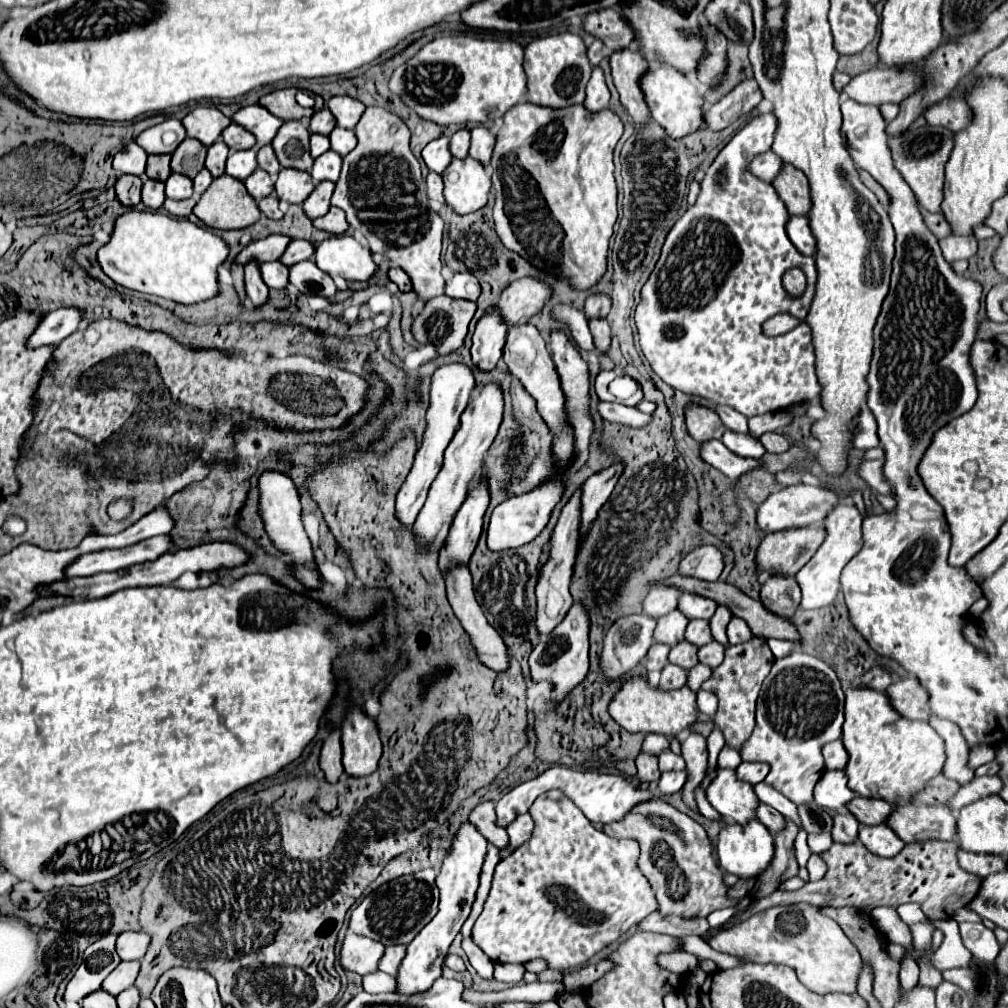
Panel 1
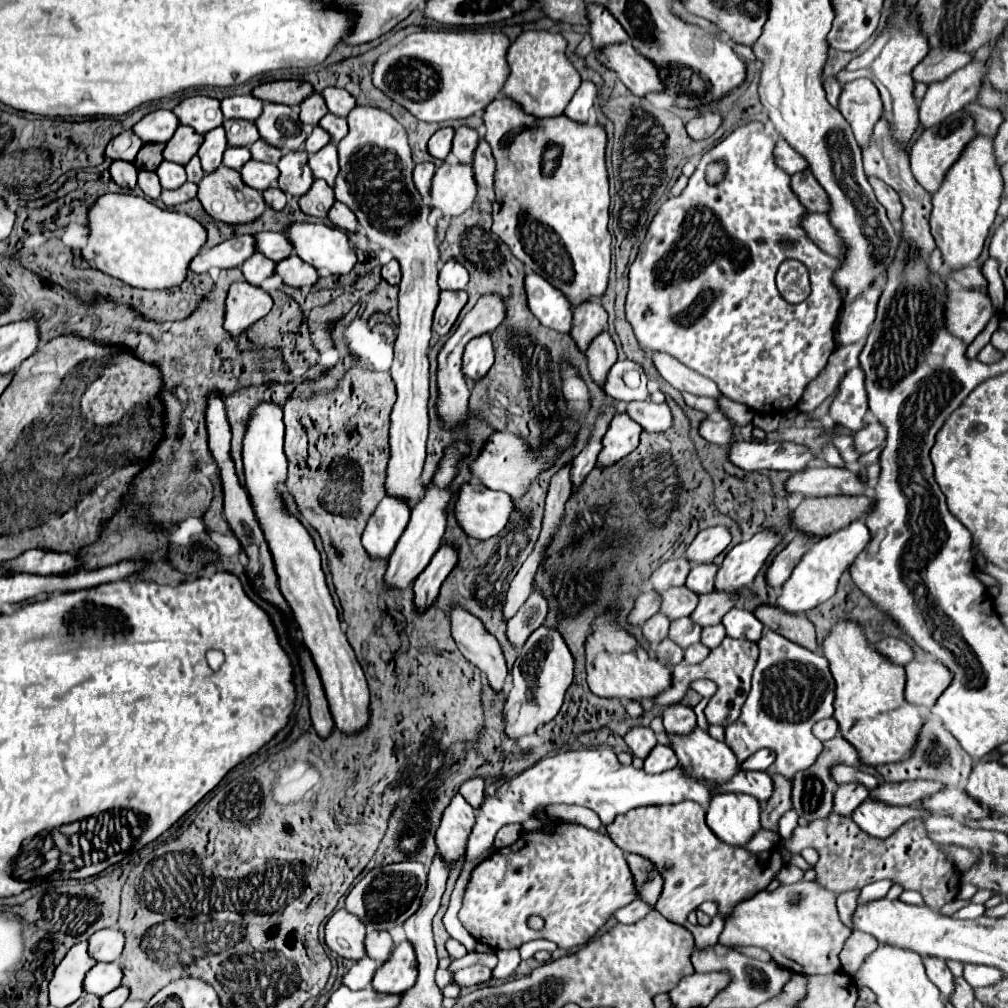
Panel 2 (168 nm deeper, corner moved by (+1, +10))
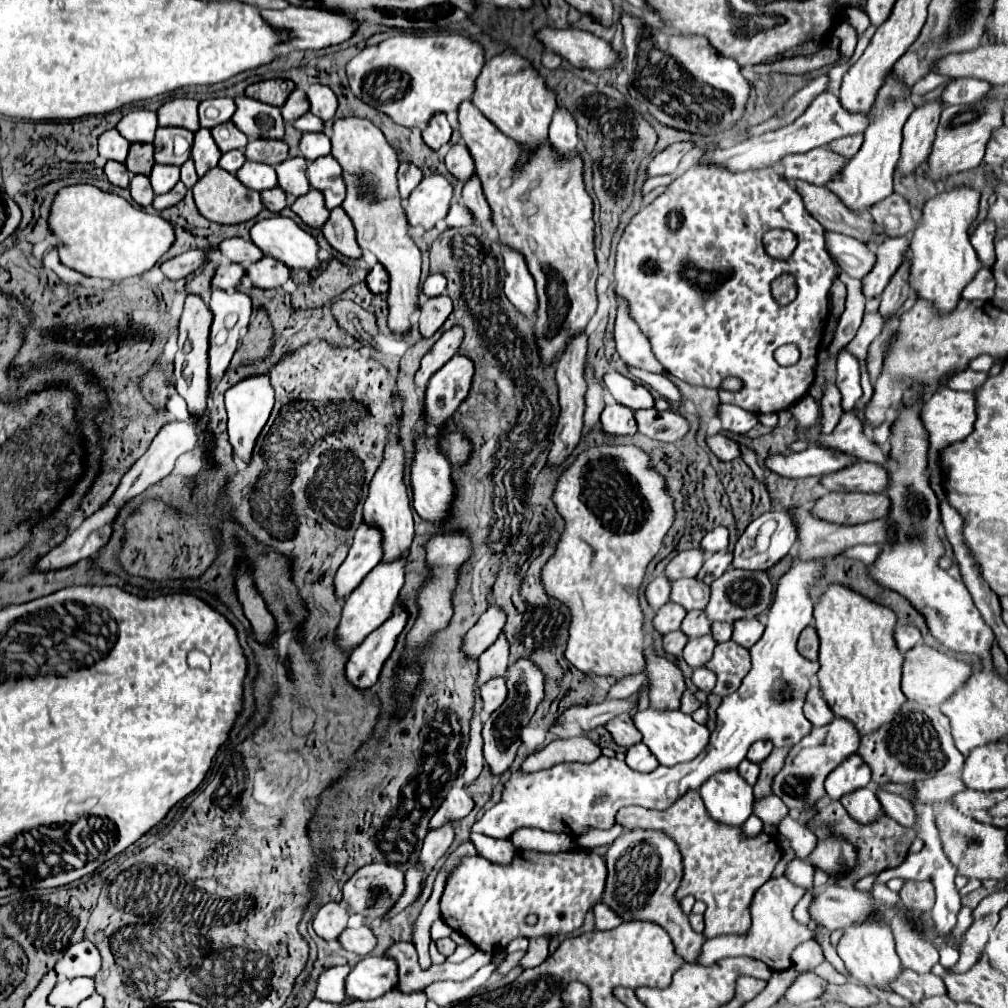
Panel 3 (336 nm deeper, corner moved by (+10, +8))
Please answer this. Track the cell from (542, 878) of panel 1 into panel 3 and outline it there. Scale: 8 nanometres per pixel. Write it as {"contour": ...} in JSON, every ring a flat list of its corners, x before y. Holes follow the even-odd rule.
{"contour":[[515,850,515,856,509,864,495,864,483,856,473,856,473,858,465,858,461,862,461,866,457,866,449,878,447,878,447,886,445,886,445,892,443,892,443,898,441,898,441,918,459,934,463,934,477,950,485,952,485,954,503,954,507,944,515,938,555,938,559,934,571,934,575,932,577,928,583,926,585,922,585,914,597,904,601,902,601,894,605,892,605,878,607,878,607,866,605,866,605,858,595,854,595,852,581,852,581,850,567,850,567,852,557,852,557,854,545,854,545,852,537,852,537,850],[527,914,537,914,539,922,535,926,527,926,525,924,525,916]]}

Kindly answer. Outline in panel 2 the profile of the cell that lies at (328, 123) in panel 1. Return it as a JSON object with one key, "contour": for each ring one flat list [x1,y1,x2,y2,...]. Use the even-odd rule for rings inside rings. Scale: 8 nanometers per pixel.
{"contour":[[312,92,302,104,300,104,300,120,304,124,312,124,316,126,318,120,328,112,322,96,318,92]]}

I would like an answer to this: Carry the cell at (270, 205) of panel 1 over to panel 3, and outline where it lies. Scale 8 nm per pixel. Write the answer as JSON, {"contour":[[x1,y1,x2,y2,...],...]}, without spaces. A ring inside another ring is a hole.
{"contour":[[271,188,271,190,263,190,261,192,261,200,263,200,263,206,269,210,269,212,281,212,285,208,285,192,281,188]]}

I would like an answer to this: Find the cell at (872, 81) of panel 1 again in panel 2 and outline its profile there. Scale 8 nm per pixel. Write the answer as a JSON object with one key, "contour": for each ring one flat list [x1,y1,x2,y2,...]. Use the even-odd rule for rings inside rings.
{"contour":[[934,48,926,54,926,58,914,68,914,80,918,82,938,82,956,72,958,68,964,68,968,62,972,62,972,56,958,50,944,50]]}

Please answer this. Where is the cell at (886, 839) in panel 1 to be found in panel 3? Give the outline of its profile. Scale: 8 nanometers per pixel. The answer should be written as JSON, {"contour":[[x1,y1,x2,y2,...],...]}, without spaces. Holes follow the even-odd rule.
{"contour":[[869,786,843,796,841,804,849,812,849,816,859,824,869,824,875,822,879,816,885,816,885,810,881,810,881,802,877,802,875,790,871,790]]}

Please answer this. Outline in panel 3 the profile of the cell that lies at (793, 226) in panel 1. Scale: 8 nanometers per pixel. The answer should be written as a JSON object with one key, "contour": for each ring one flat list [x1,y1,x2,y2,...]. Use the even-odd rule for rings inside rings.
{"contour":[[825,232,825,244,837,266,851,278,863,278,875,264,875,254,859,240,837,232]]}

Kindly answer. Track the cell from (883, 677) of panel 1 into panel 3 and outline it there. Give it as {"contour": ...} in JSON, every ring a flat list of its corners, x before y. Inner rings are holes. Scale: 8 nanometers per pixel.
{"contour":[[897,626,895,628,895,646,897,646,897,650,901,650,901,654,911,650,919,642,921,642,921,634,917,628,913,628,913,626]]}

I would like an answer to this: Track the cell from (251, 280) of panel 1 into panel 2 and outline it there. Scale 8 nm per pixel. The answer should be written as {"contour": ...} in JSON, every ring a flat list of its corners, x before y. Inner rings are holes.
{"contour":[[234,282,226,298,224,330,238,340,248,328,264,318,272,308,272,298,258,286,246,282]]}

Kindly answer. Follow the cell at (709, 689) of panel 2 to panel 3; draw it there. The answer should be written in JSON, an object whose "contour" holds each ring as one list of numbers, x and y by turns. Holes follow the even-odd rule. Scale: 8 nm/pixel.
{"contour":[[695,668,693,676,691,676,693,684,703,690,703,692,711,692,715,688,715,674,709,672,707,668]]}

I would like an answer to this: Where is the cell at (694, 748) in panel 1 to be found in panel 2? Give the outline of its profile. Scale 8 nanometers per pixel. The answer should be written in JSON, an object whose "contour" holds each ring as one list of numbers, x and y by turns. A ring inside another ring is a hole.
{"contour":[[670,704,662,712,662,720,664,720,666,732,682,732,682,734,686,734,688,728,694,728,696,714,686,704]]}

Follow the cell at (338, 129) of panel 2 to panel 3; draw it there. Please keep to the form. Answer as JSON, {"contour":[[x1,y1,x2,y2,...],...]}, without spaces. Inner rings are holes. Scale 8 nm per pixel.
{"contour":[[307,112,303,118,299,118,293,126,295,126,297,130,301,130,301,132,323,132,323,130,325,130,323,120,317,118,317,116,311,114,311,112]]}

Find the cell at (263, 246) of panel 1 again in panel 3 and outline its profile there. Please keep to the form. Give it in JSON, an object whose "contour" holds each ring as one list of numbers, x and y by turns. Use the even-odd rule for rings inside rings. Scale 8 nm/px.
{"contour":[[189,250,181,256,175,256,167,262,161,264,161,270,165,272,167,278,171,280,181,280,181,278,187,278,189,274,193,274,197,268,201,268,207,260,207,250]]}

